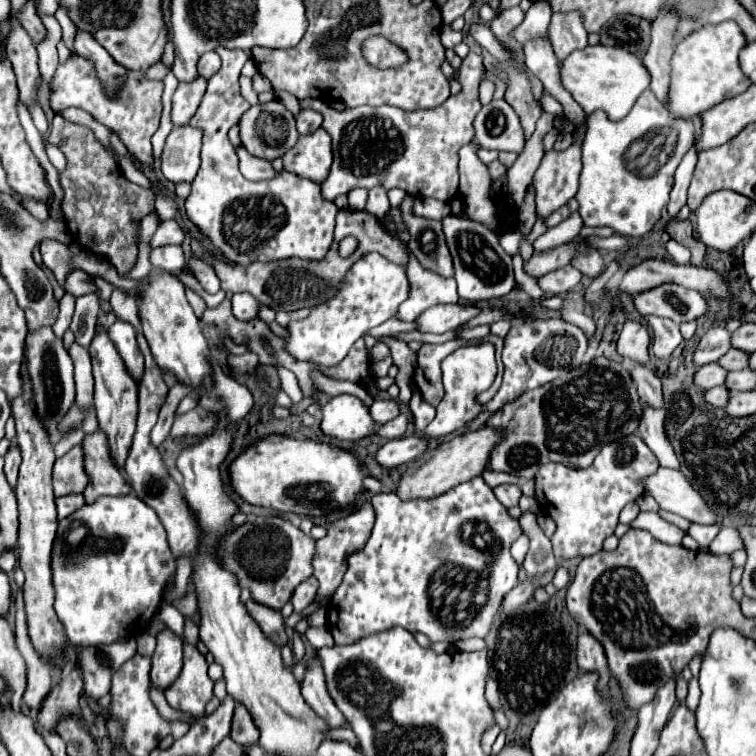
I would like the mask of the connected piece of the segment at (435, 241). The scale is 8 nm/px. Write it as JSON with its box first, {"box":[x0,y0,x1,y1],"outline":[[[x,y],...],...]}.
{"box":[399,205,453,277],"outline":[[[399,205],[403,223],[409,227],[411,241],[409,251],[417,257],[423,269],[429,269],[441,277],[453,277],[453,263],[445,243],[445,235],[441,231],[441,221],[417,217],[411,213],[409,205]]]}

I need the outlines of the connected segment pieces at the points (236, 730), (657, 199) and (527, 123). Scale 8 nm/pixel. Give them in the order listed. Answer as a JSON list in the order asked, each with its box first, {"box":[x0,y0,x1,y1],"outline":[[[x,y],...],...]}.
[{"box":[231,703,259,745],"outline":[[[237,703],[235,713],[233,713],[233,725],[231,725],[231,739],[237,741],[239,745],[253,745],[255,741],[259,741],[259,729],[253,723],[249,711],[245,709],[245,705]]]},{"box":[575,89,693,237],"outline":[[[645,89],[629,115],[619,121],[611,121],[605,111],[593,111],[587,119],[583,167],[575,195],[583,223],[589,227],[607,225],[625,237],[643,237],[653,231],[669,203],[675,169],[693,145],[693,121],[669,115],[651,89]]]},{"box":[505,71,541,139],"outline":[[[507,71],[507,73],[509,73],[509,79],[513,79],[513,87],[509,87],[509,91],[505,93],[505,101],[519,115],[525,131],[525,139],[529,139],[535,131],[535,123],[537,123],[537,115],[541,115],[541,107],[537,107],[537,101],[533,99],[533,95],[529,95],[529,83],[525,83],[525,79],[517,75],[517,71]]]}]

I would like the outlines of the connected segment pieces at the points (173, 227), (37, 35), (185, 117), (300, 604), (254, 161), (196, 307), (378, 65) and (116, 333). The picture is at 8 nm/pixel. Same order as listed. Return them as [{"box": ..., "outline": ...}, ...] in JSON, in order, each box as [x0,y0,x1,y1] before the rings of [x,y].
[{"box":[151,220,185,247],"outline":[[[176,220],[162,221],[160,228],[157,228],[151,247],[163,247],[163,245],[183,245],[185,231]]]},{"box":[17,3,47,45],"outline":[[[27,3],[27,7],[17,15],[17,19],[21,21],[21,25],[25,27],[25,31],[29,33],[29,37],[33,39],[35,45],[39,45],[39,43],[45,39],[47,29],[45,29],[45,25],[41,23],[41,19],[35,15],[33,3]]]},{"box":[171,77,207,125],"outline":[[[197,77],[189,83],[179,83],[175,95],[173,95],[173,111],[171,121],[173,125],[187,125],[189,119],[195,115],[203,95],[207,89],[207,79]]]},{"box":[291,577,319,613],"outline":[[[315,577],[307,579],[305,583],[301,583],[301,585],[297,587],[297,591],[293,593],[293,599],[291,599],[291,603],[293,603],[293,607],[295,607],[295,611],[297,611],[297,613],[305,611],[305,609],[315,601],[317,587],[319,587],[319,583],[317,583],[317,579],[315,579]]]},{"box":[235,145,277,181],"outline":[[[239,145],[235,151],[237,151],[239,167],[241,167],[241,173],[245,175],[245,179],[251,179],[251,181],[263,181],[263,179],[271,179],[271,177],[277,175],[277,171],[271,167],[269,161],[257,159],[257,157],[249,155],[249,153],[245,151],[243,145]]]},{"box":[185,287,207,320],"outline":[[[185,287],[185,293],[195,315],[200,320],[204,310],[207,307],[205,301],[196,292],[192,291],[188,287]]]},{"box":[361,35,407,69],"outline":[[[381,35],[367,37],[361,45],[363,59],[375,69],[395,69],[407,61],[407,53]]]},{"box":[109,319,143,377],"outline":[[[117,319],[109,327],[109,339],[113,341],[115,349],[123,357],[123,361],[127,365],[127,371],[133,377],[141,377],[143,375],[143,353],[137,347],[137,333],[135,333],[133,325]]]}]

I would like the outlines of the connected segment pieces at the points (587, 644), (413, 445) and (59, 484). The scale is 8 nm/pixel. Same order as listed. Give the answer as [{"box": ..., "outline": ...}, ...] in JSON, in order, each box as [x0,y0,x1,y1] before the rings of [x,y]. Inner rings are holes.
[{"box":[577,631,609,693],"outline":[[[581,631],[577,639],[577,663],[583,671],[599,671],[601,673],[601,691],[607,693],[609,687],[609,667],[607,667],[607,657],[601,647],[601,643],[589,633]]]},{"box":[373,437,427,467],"outline":[[[401,437],[401,439],[387,441],[383,447],[379,447],[373,459],[381,467],[397,467],[413,461],[425,449],[427,449],[427,441],[423,437]]]},{"box":[53,447,87,497],"outline":[[[73,447],[63,457],[59,457],[53,465],[53,491],[55,497],[81,493],[85,489],[87,475],[81,465],[81,447]]]}]

